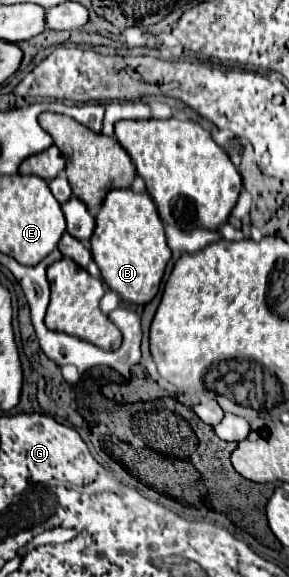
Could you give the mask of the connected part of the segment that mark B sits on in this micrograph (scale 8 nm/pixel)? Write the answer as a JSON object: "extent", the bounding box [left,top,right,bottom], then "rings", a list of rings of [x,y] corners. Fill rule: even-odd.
{"extent":[91,177,171,305],"rings":[[[135,177],[131,189],[113,189],[107,193],[91,237],[91,255],[101,269],[101,279],[125,303],[145,305],[159,291],[167,261],[171,259],[171,249],[155,203],[147,193],[143,193],[143,179]]]}

